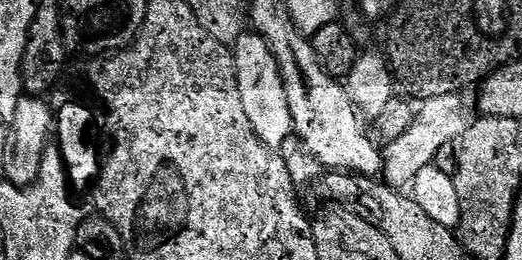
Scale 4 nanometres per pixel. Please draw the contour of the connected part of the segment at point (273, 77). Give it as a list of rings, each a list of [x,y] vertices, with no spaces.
[[[256,32],[242,33],[235,43],[235,57],[243,112],[247,112],[247,120],[251,120],[251,128],[262,144],[274,152],[280,151],[283,142],[294,137],[294,133],[291,108],[287,104],[287,92],[279,64],[269,45]]]

